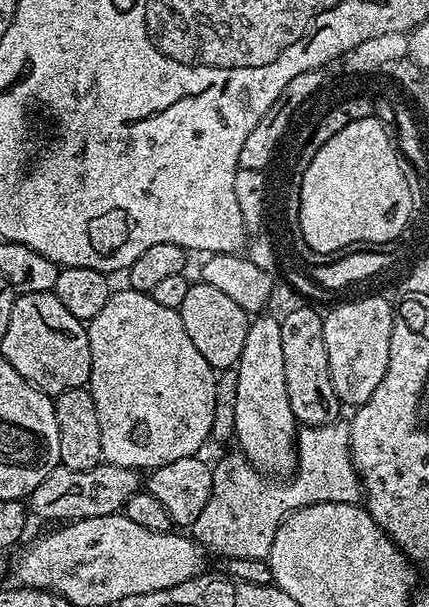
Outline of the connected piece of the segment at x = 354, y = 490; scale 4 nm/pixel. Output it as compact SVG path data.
M340 419L331 425L313 425L298 430L297 472L290 478L289 483L280 483L256 471L242 452L234 452L221 458L219 462L214 462L213 491L209 495L209 503L205 503L205 511L201 511L201 515L197 515L197 519L189 527L190 536L194 537L204 550L212 554L221 553L225 559L240 557L262 561L270 558L273 539L288 513L326 501L355 503L360 500L361 482L351 458L351 430L346 420Z

